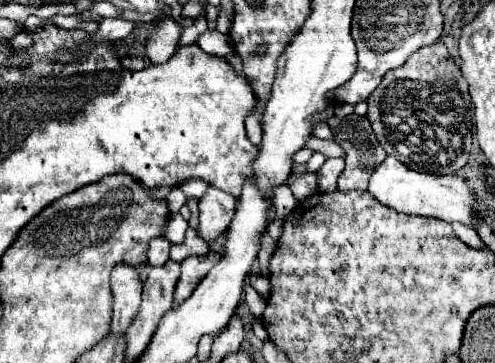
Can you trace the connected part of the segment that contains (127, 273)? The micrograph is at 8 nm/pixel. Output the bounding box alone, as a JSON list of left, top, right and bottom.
[110,264,142,332]

